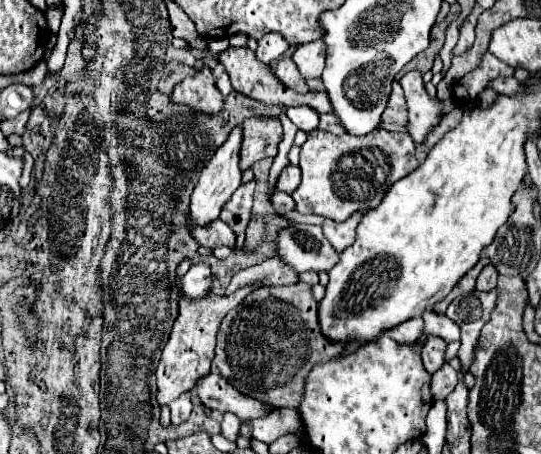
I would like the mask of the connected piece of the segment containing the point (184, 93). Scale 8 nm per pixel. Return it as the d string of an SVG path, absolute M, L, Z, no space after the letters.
M208 67L196 71L196 75L180 81L172 91L174 103L184 103L192 109L200 109L204 113L218 113L222 109L224 97L216 89L216 81Z

